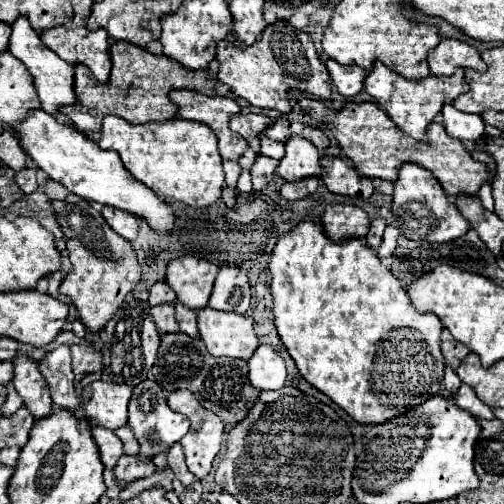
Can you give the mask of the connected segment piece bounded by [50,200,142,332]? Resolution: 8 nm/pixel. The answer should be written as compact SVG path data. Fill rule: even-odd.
M52 200L50 206L56 212L58 226L66 238L66 250L72 264L72 270L60 284L60 294L72 298L78 308L80 320L86 324L90 332L98 332L106 326L112 314L120 308L126 294L138 284L142 268L136 260L136 252L132 250L126 238L120 238L96 212L88 202L70 204L62 200Z

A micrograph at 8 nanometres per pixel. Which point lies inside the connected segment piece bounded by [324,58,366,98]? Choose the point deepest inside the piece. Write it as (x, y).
(348, 79)

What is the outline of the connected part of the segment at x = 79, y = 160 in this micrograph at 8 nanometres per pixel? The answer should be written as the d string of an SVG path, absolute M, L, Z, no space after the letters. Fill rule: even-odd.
M30 110L22 122L16 122L14 130L22 150L36 162L40 170L46 172L50 180L62 184L68 192L84 200L94 200L142 216L156 232L172 230L176 216L172 214L168 204L152 194L152 190L148 190L144 184L136 182L136 178L132 178L132 174L124 170L120 156L114 150L102 150L86 134L72 126L60 124L52 114L44 110Z

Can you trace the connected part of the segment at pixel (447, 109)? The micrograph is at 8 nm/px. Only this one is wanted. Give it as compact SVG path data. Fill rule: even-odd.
M446 104L442 108L444 114L444 126L448 134L456 140L480 140L484 134L484 122L478 114L464 114L462 110L456 110L452 104Z

